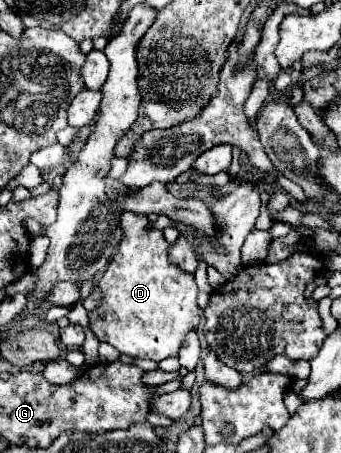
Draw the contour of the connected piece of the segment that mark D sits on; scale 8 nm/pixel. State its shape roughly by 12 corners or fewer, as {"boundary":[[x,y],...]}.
{"boundary":[[124,212],[92,332],[128,356],[178,356],[200,322],[194,274]]}

